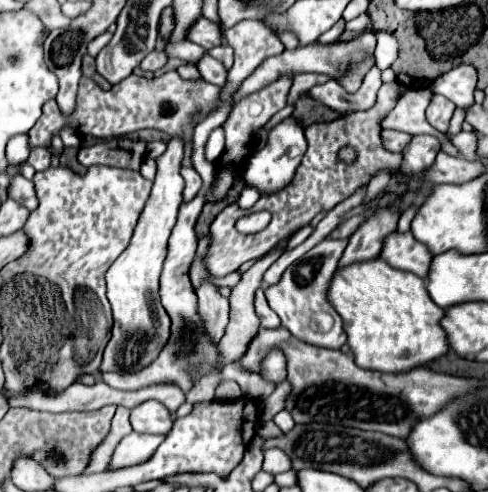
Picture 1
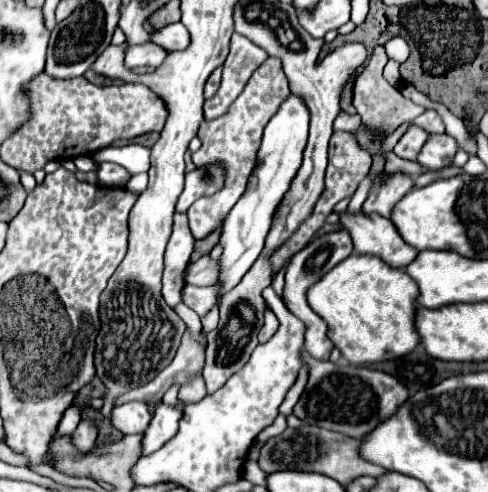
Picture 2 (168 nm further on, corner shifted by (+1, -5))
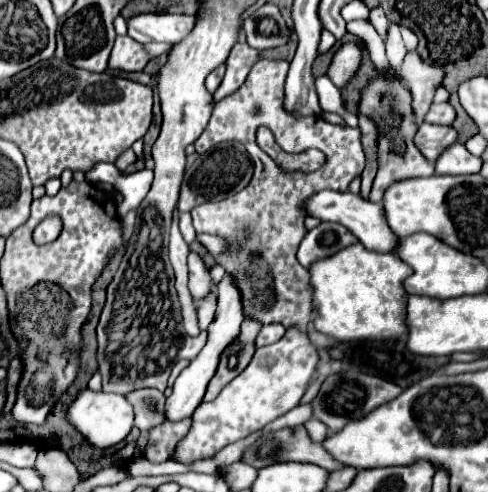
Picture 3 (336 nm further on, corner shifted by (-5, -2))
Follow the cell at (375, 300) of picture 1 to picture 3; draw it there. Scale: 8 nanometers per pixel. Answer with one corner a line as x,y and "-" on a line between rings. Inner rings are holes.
362,243
344,247
342,251
318,259
308,267
316,331
336,341
360,339
398,339
404,337
404,295
400,287
408,265
394,253
376,253

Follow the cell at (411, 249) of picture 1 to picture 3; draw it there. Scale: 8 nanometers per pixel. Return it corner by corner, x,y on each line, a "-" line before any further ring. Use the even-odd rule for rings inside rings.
318,191
312,197
308,197
304,201
304,211
310,217
316,217
320,221
334,221
334,223
342,223
348,231
352,231
356,235
356,239
372,251
390,251
392,253
392,243
396,243
396,237
392,235
392,231
386,227
384,223
384,213
382,207
378,203
366,201
360,195
354,195
350,191
340,193
340,191

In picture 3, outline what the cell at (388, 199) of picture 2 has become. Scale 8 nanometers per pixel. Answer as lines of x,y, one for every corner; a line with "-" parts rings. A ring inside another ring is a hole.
376,71
368,87
362,89
358,115
368,115
378,127
378,141
376,141
378,143
378,173
376,173
372,193
370,193
372,203
380,203
384,191
388,189
388,183
394,183
396,179
428,177
434,173
434,163
428,161
414,145
414,135
418,131
418,125
412,111
412,93
398,77
394,75
388,77

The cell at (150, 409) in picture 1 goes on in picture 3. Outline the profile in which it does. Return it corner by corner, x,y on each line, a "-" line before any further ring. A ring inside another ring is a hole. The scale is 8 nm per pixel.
82,389
76,393
74,401
68,405
66,411
66,421
96,449
110,449
118,445
120,441
126,439
130,429
134,427
134,415
132,415
132,405
124,399
124,395
118,393
104,393
104,391
92,391
92,389

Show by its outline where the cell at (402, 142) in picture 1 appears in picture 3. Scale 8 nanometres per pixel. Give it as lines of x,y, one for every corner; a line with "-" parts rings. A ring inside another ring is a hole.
422,123
416,133
416,147
428,161
436,161
444,149
458,141
458,131
450,125
430,125

